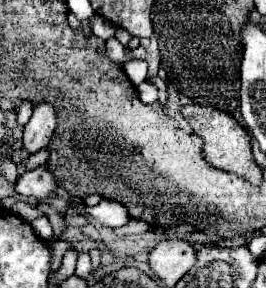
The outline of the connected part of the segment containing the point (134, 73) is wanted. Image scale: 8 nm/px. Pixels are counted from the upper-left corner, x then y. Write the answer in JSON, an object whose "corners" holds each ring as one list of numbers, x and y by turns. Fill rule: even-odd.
{"corners":[[127,60,127,62,123,64,123,70,125,70,127,78,129,78,135,86,147,80,148,64,145,60]]}

